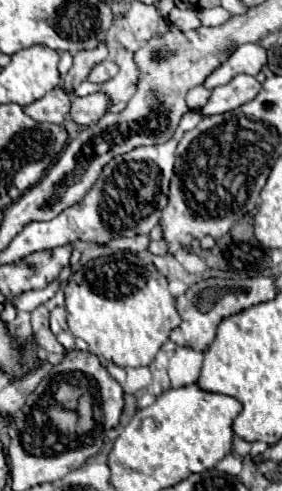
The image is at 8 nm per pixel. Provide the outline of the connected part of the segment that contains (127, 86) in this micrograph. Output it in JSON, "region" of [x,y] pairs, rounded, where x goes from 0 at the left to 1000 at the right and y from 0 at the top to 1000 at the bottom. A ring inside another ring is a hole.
{"region":[[[422,98],[408,106],[401,122],[422,134],[422,151],[408,159],[394,159],[387,167],[358,171],[358,187],[394,204],[387,228],[429,228],[443,220],[443,212],[457,208],[457,200],[479,191],[493,143],[472,126],[472,110],[450,106],[443,98]]]}

